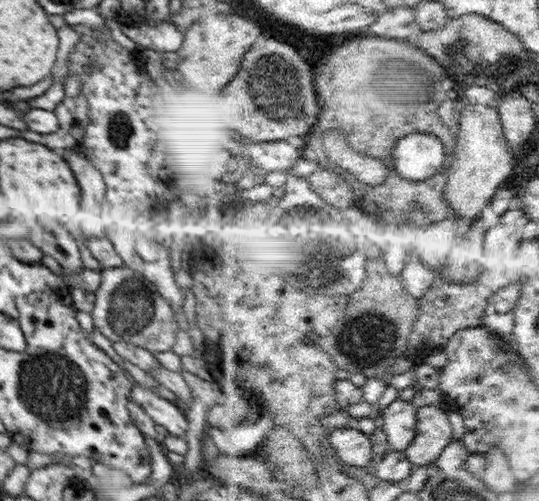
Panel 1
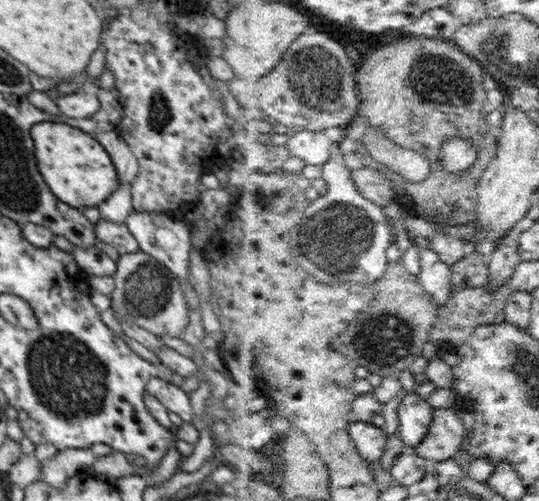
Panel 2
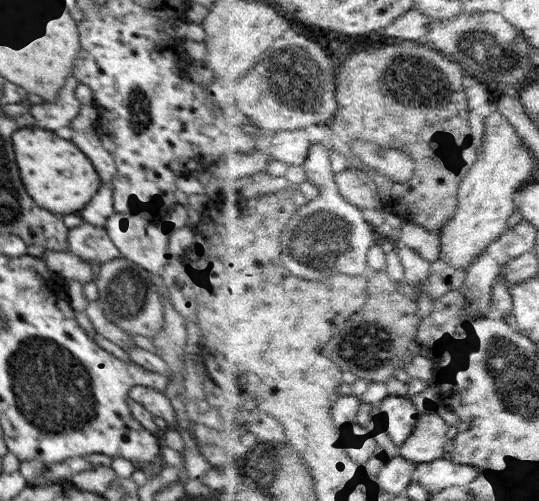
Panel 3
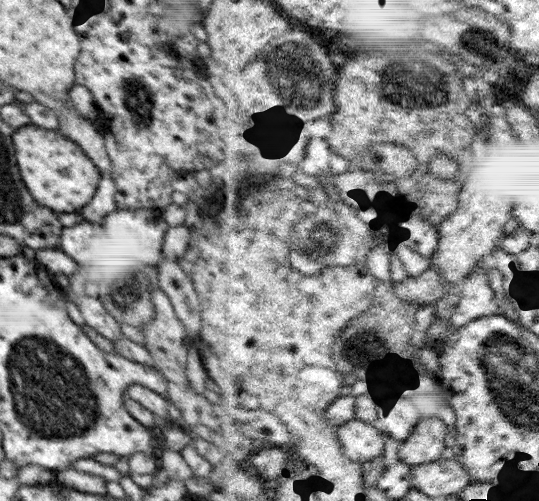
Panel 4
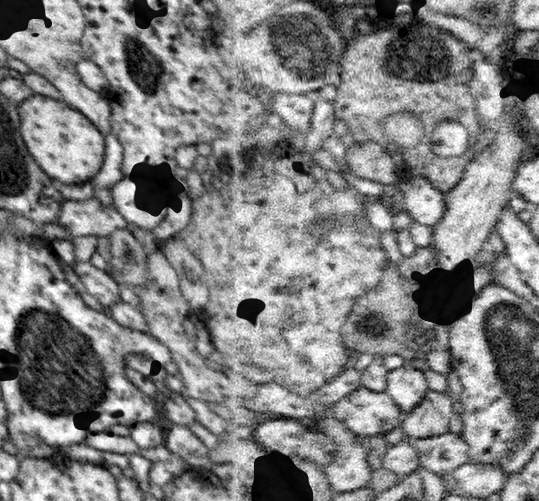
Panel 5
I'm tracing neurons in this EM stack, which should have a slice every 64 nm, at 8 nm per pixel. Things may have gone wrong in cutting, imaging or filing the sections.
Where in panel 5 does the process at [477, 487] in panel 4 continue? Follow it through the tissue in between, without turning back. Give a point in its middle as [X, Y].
[473, 480]

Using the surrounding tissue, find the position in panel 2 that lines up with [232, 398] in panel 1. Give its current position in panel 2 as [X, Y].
[246, 389]

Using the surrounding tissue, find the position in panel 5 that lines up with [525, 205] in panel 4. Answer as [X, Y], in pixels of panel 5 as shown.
[531, 177]

